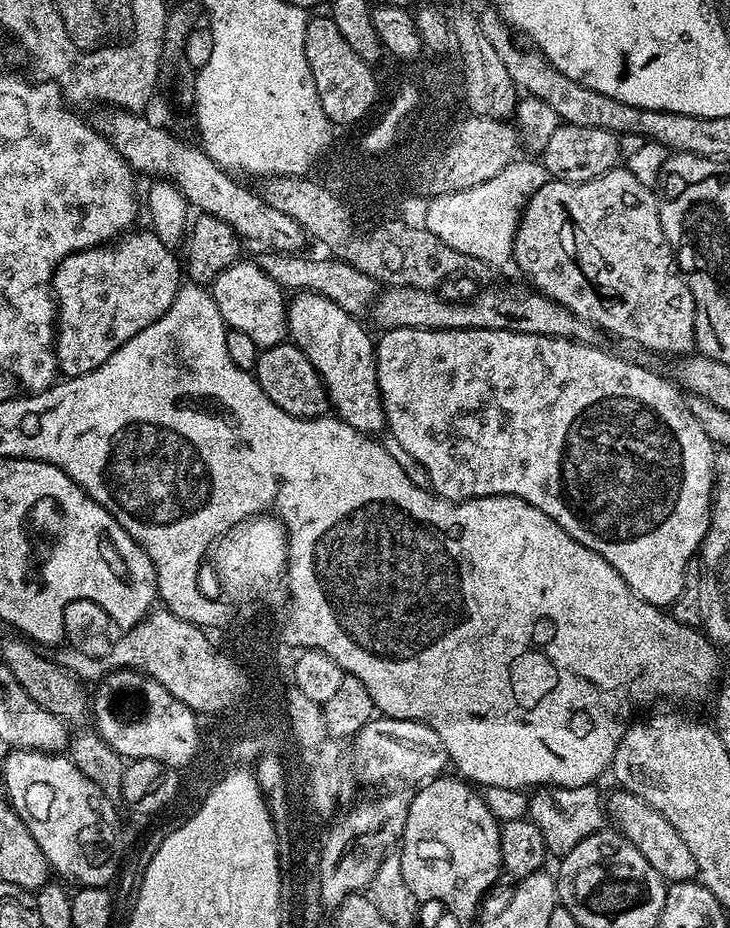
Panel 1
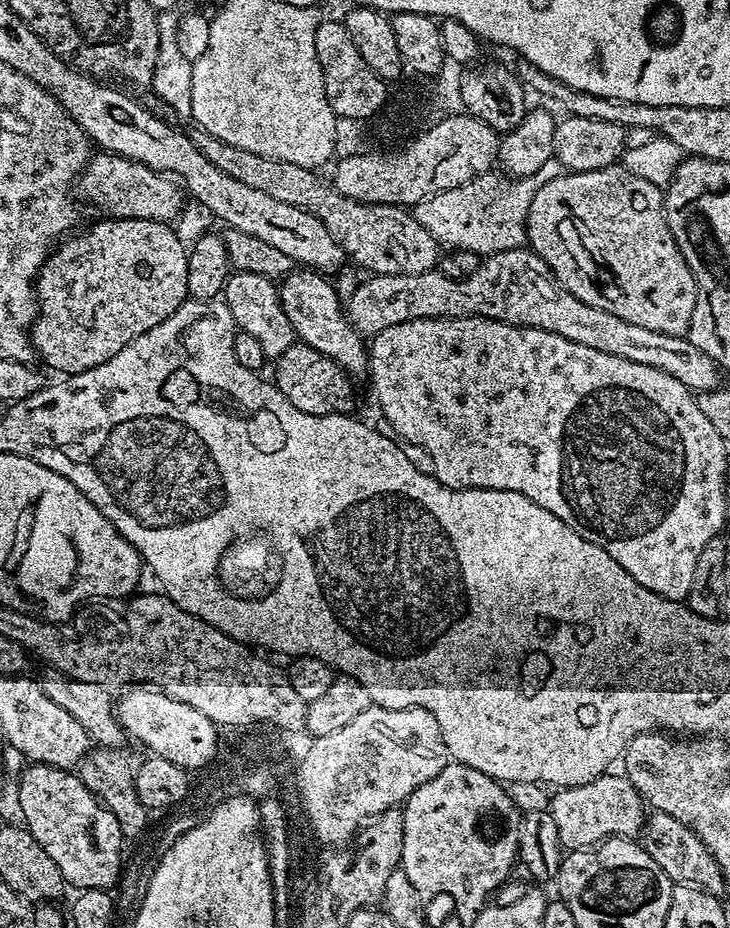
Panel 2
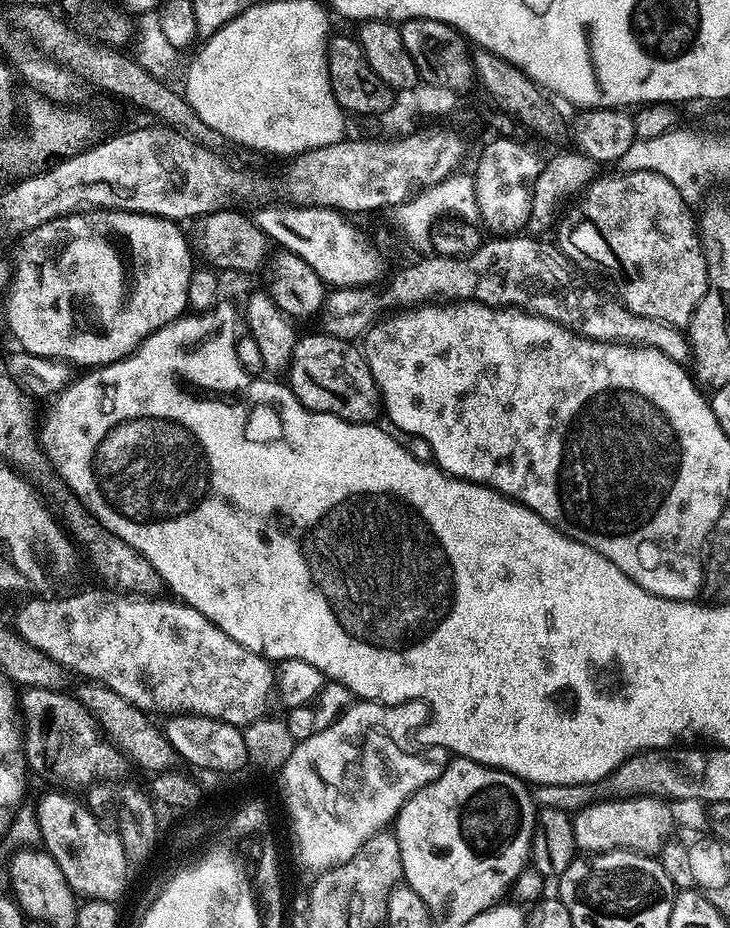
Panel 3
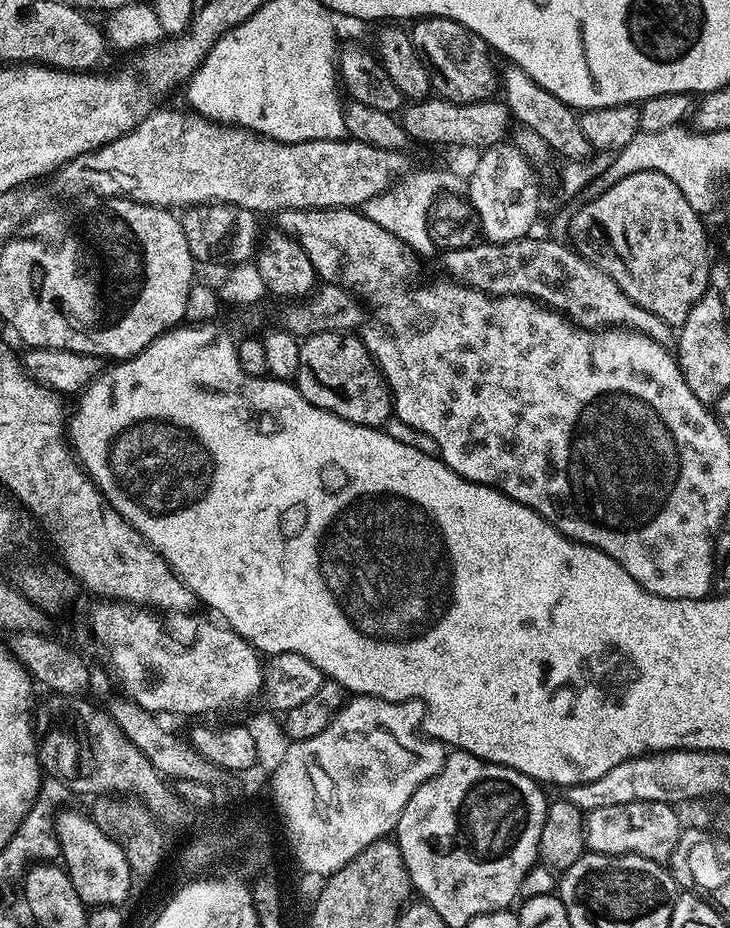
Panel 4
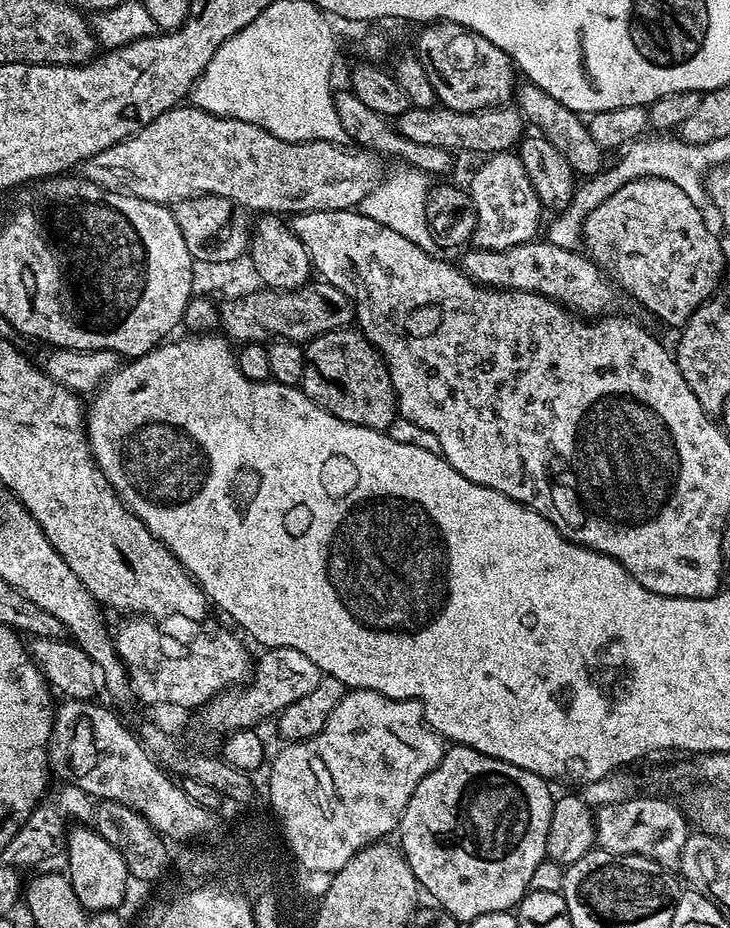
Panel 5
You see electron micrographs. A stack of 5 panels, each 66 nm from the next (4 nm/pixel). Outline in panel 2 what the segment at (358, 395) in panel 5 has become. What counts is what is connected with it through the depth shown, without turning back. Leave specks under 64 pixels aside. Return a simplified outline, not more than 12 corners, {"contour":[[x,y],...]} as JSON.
{"contour":[[293,342],[275,357],[276,388],[306,414],[353,411],[353,377]]}

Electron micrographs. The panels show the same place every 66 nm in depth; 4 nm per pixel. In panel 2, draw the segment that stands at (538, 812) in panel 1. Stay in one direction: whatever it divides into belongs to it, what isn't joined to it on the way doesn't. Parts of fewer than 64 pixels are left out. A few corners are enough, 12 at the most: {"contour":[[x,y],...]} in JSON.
{"contour":[[623,774],[561,788],[561,849],[639,837],[646,805]]}

